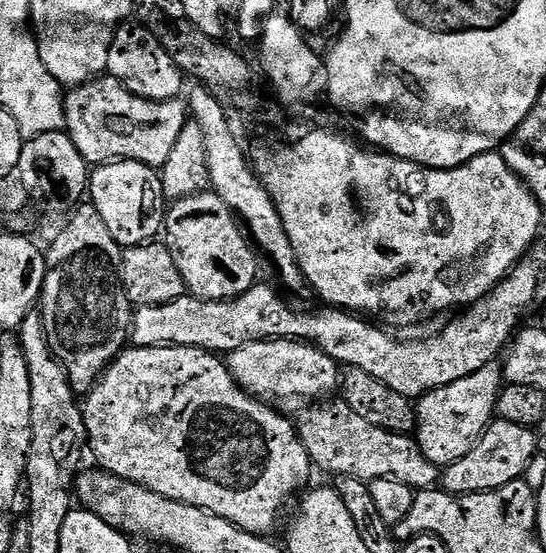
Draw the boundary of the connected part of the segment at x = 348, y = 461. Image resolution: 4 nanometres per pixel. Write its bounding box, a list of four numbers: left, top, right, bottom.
[296,400,440,491]

